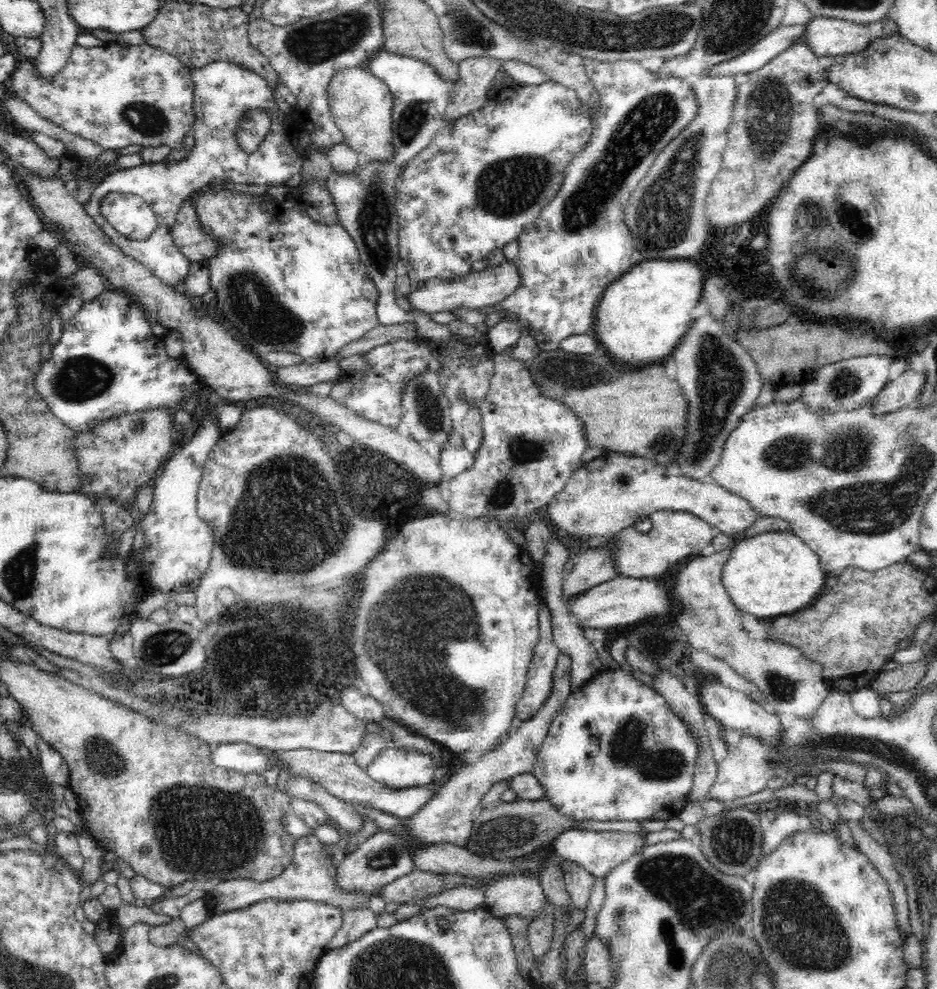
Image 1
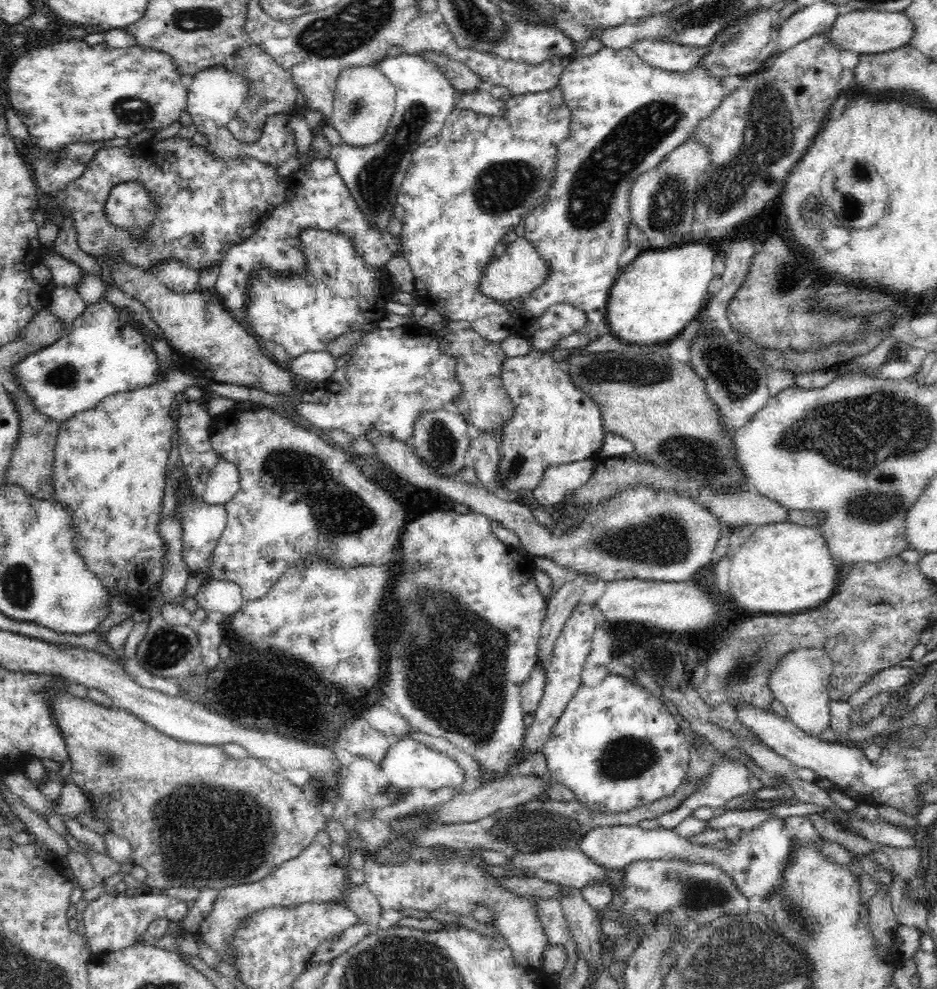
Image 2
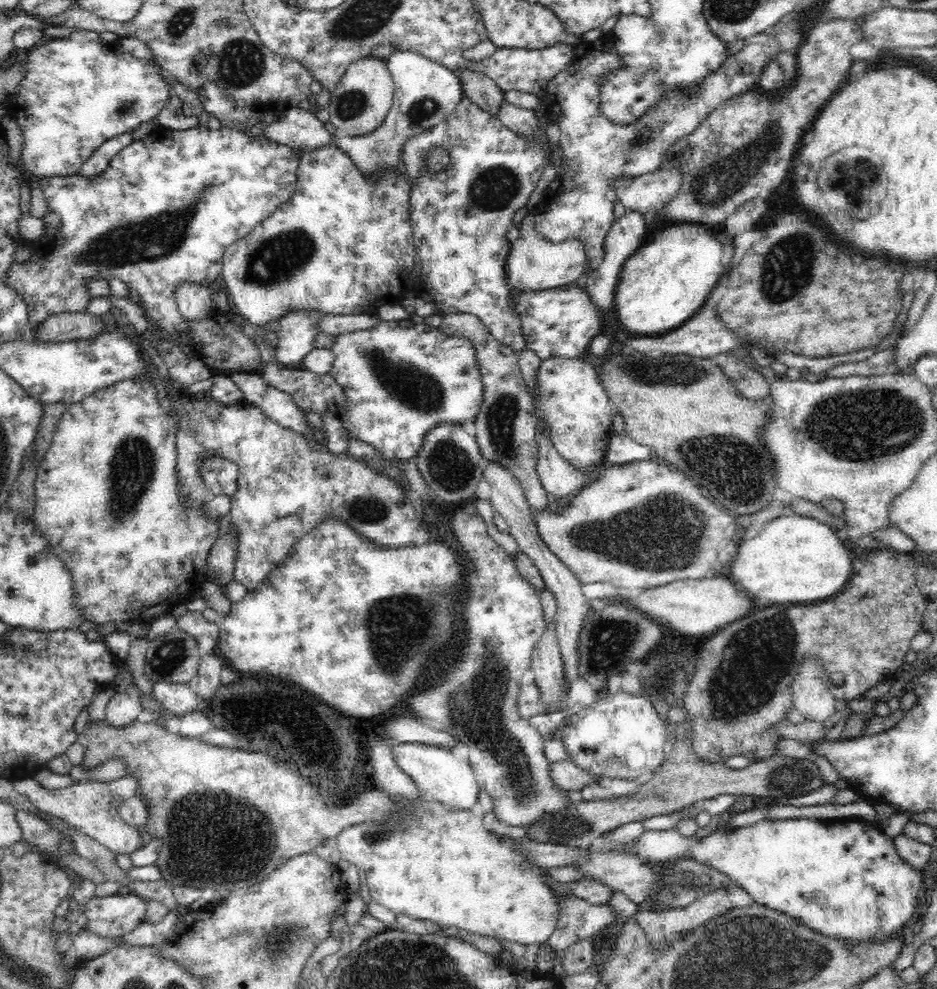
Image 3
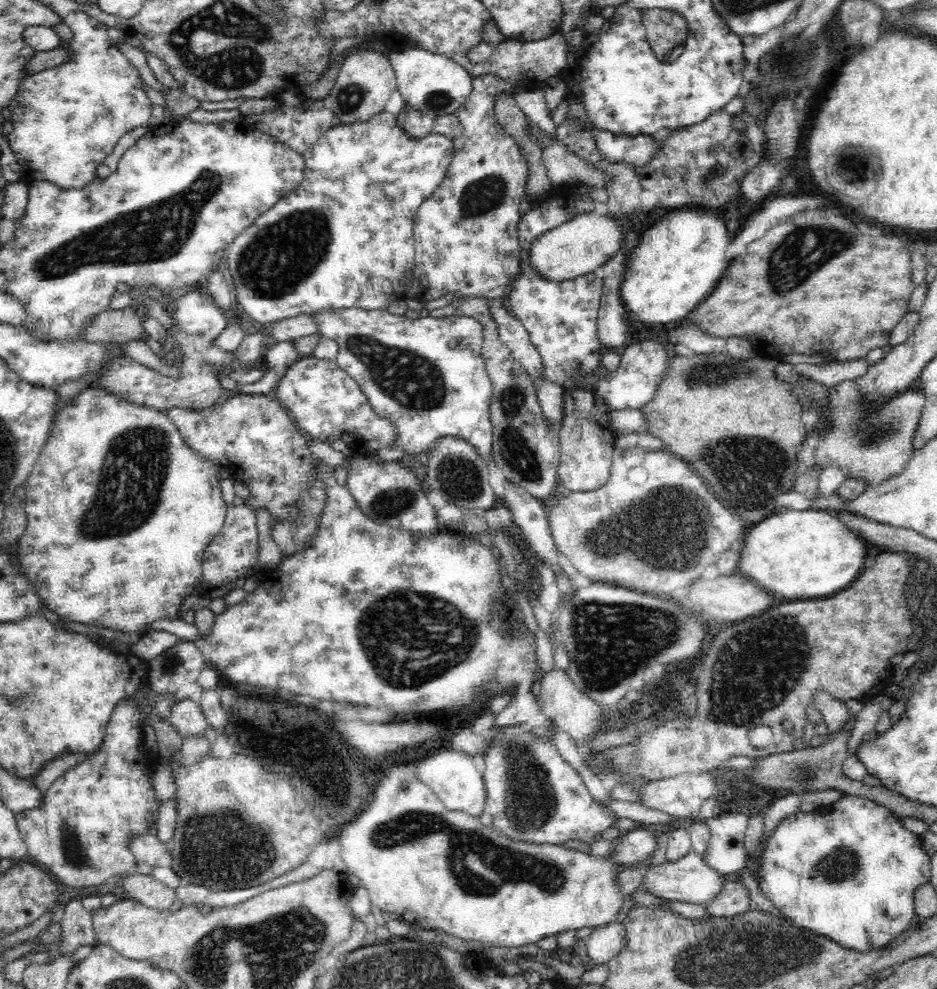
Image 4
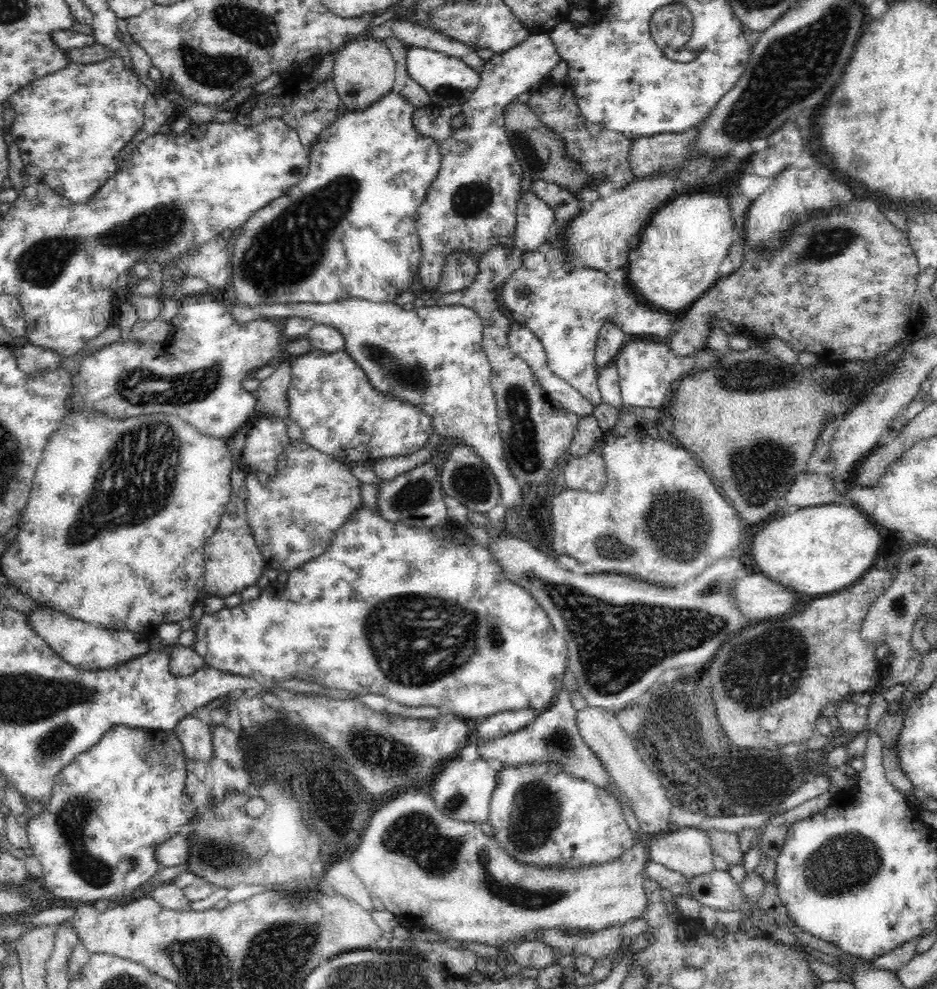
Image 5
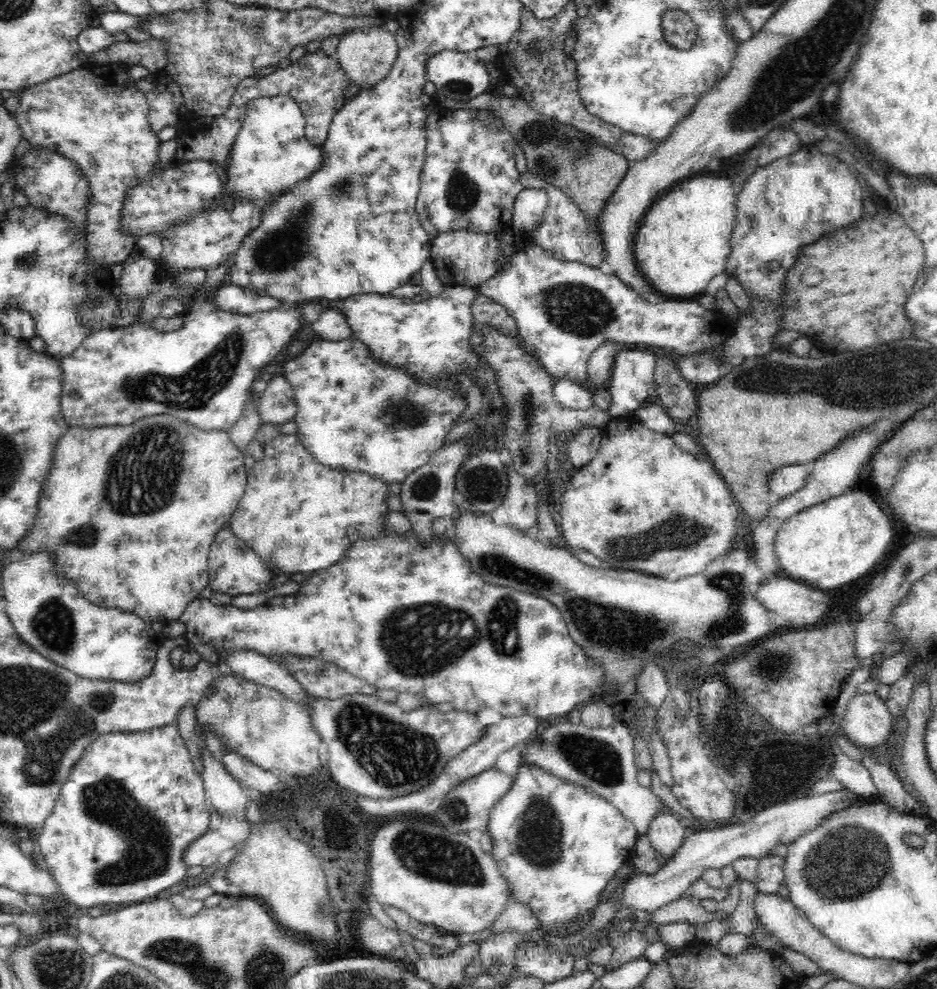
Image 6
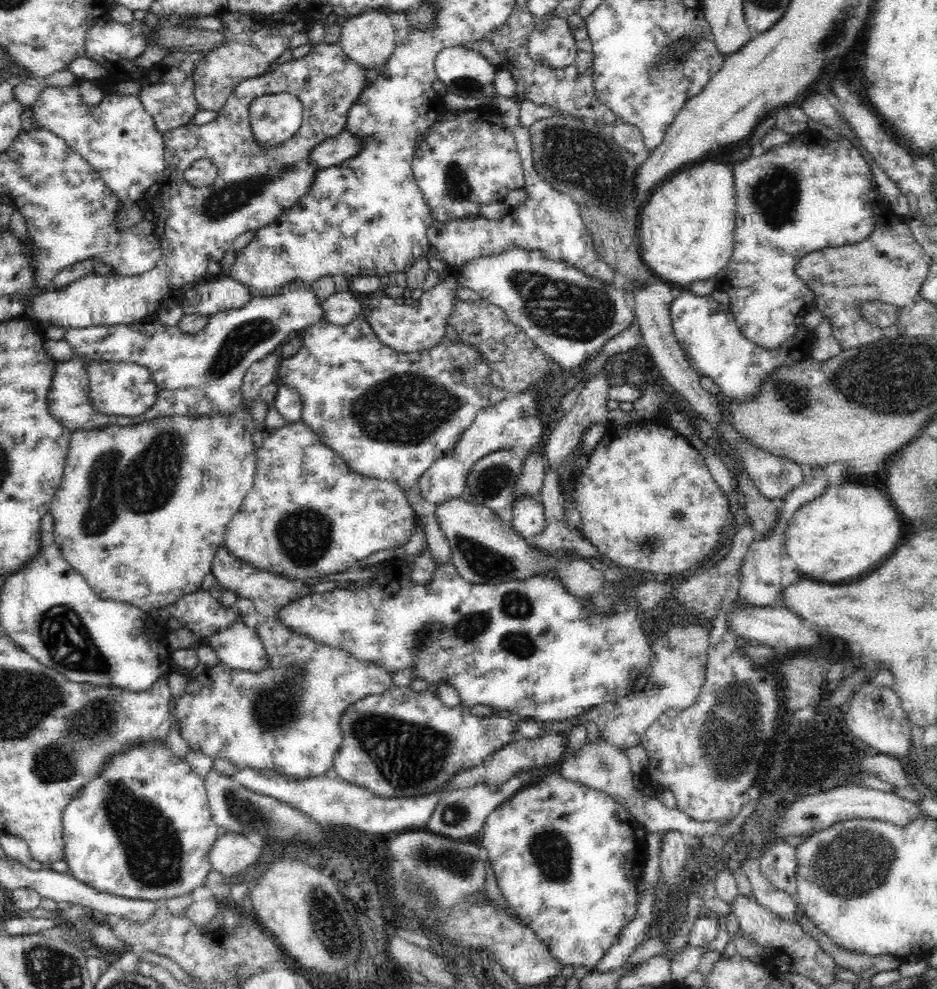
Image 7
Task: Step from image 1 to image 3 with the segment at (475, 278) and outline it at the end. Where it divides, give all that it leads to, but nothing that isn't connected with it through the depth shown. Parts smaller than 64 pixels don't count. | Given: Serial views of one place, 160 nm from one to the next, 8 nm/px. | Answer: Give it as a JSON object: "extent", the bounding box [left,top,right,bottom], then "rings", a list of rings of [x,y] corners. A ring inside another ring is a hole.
{"extent":[505,219,590,292],"rings":[[[523,219],[518,239],[511,243],[505,268],[507,268],[505,272],[509,289],[526,292],[574,284],[590,270],[590,260],[585,256],[585,248],[581,240],[570,238],[564,242],[548,242],[535,231],[532,220]]]}

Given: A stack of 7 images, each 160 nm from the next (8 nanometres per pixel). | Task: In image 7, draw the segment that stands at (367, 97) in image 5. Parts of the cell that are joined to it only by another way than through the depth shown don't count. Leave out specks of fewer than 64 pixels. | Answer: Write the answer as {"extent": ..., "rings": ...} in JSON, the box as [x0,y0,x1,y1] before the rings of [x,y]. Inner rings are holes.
{"extent":[338,11,395,70],"rings":[[[365,11],[360,15],[341,20],[341,38],[338,45],[348,59],[360,65],[364,70],[380,69],[392,56],[395,48],[395,29],[392,20],[384,11]]]}

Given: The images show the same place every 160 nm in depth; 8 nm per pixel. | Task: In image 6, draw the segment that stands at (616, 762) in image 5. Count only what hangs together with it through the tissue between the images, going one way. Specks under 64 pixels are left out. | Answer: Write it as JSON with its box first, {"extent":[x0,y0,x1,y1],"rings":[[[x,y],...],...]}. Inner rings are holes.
{"extent":[645,811,689,858],"rings":[[[660,811],[652,818],[645,833],[657,854],[672,858],[682,846],[689,831],[684,829],[677,814]]]}

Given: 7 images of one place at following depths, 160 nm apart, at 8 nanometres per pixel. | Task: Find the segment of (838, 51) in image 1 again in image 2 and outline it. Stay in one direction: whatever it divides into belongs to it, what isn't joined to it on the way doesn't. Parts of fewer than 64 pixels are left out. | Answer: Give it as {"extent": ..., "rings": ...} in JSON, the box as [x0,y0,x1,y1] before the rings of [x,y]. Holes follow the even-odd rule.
{"extent":[827,10,916,54],"rings":[[[870,10],[843,11],[827,32],[832,45],[840,51],[860,54],[880,54],[908,46],[916,29],[904,12],[876,12]]]}

